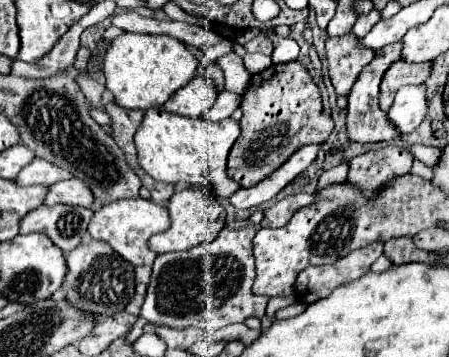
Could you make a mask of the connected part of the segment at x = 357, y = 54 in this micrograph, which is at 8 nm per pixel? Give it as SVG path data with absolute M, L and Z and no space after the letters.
M353 34L327 38L325 50L329 62L329 78L335 86L335 92L337 96L347 96L363 66L373 60L375 52L357 48L357 38Z

